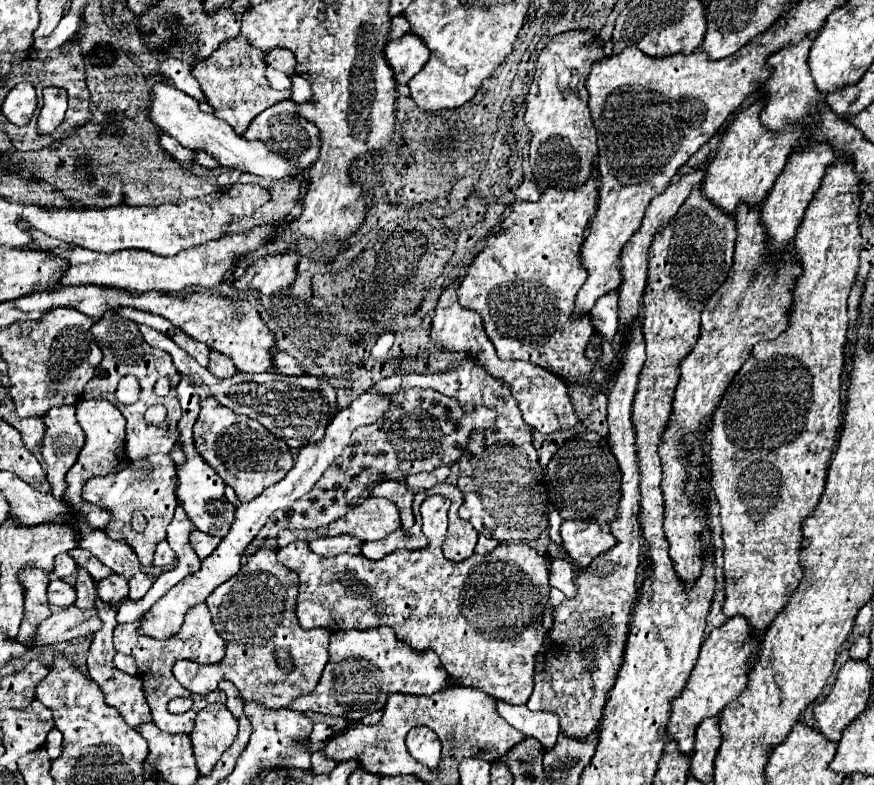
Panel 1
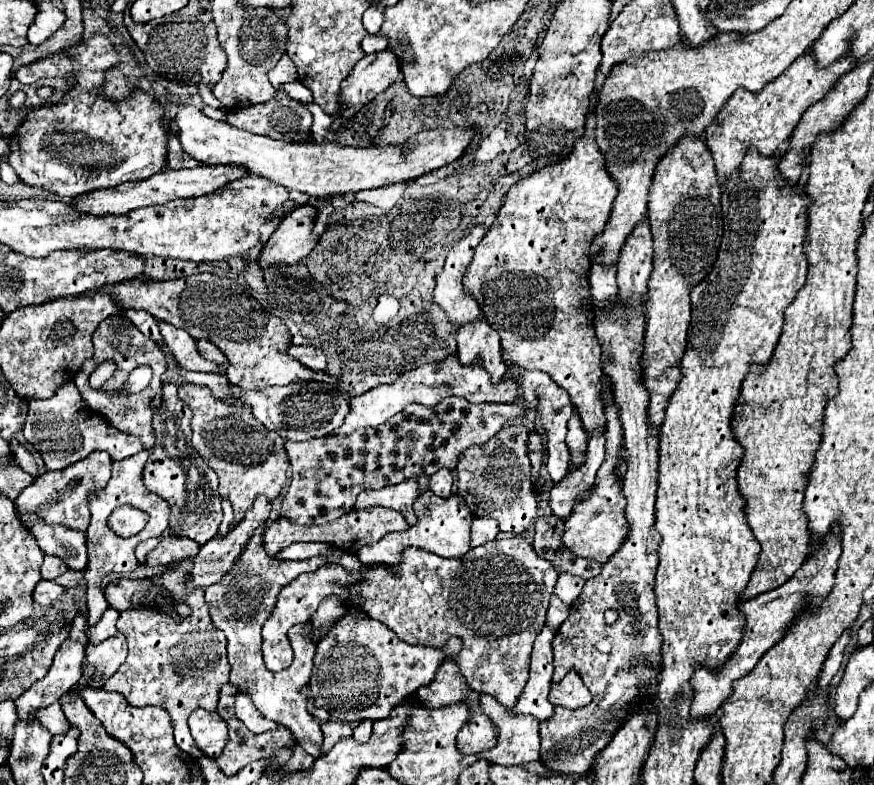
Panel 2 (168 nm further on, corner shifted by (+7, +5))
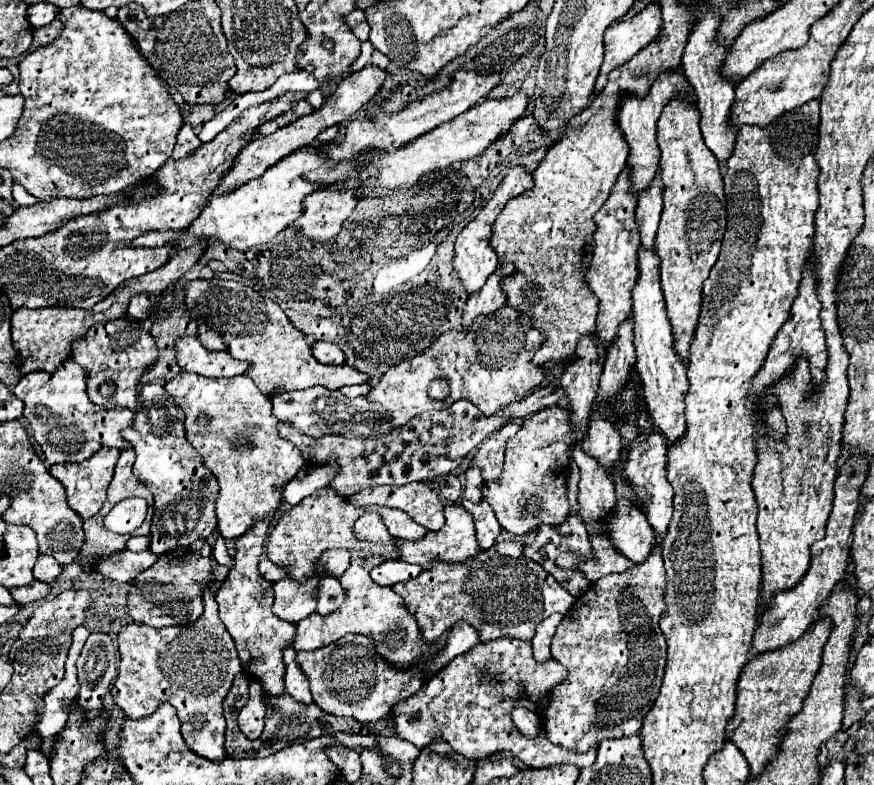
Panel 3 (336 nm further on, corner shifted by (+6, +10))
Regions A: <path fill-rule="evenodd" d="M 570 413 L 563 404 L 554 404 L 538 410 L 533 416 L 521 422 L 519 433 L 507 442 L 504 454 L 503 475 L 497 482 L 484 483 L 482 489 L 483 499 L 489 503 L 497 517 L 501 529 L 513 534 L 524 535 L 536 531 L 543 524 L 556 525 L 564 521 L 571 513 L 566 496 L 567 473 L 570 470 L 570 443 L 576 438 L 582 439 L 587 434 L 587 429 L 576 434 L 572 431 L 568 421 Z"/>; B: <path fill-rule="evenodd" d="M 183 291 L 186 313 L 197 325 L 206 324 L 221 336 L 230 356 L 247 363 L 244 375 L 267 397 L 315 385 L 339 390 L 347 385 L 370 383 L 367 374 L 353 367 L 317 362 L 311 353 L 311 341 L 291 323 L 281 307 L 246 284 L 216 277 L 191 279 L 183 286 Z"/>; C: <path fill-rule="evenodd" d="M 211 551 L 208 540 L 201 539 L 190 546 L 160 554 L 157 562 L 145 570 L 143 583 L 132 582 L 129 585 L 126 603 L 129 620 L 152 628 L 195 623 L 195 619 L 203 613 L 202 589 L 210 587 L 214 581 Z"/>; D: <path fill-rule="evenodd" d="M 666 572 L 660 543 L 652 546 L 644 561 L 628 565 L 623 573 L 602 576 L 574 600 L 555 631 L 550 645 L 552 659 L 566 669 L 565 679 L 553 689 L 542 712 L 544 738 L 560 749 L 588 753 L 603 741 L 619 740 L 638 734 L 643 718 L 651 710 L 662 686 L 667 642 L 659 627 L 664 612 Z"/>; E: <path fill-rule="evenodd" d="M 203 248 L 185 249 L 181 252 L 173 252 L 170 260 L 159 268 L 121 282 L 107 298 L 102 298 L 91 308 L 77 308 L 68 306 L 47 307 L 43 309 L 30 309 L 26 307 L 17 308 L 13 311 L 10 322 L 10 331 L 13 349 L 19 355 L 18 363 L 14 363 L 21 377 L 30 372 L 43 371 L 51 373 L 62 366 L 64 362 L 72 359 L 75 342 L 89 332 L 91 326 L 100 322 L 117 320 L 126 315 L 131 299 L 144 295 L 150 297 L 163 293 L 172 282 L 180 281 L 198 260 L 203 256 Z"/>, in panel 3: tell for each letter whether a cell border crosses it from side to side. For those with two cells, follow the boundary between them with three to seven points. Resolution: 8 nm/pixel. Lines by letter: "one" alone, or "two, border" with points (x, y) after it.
A: one
B: one
C: one
D: one
E: one

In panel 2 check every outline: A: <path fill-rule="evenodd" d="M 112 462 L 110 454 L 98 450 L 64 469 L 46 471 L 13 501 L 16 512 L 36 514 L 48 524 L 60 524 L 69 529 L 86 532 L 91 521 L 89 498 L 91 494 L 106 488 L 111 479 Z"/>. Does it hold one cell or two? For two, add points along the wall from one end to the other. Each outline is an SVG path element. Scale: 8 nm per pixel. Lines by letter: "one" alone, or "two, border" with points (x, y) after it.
A: one

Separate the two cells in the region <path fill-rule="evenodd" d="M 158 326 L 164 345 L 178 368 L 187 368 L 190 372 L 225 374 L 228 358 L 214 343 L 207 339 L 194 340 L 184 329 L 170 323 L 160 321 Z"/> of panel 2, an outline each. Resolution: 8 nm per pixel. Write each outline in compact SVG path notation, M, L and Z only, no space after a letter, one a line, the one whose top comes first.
M158 322L164 345L177 362L178 368L187 368L190 372L210 372L225 374L227 366L208 361L198 352L197 343L184 329L170 323Z
M198 339L196 343L198 352L202 357L208 359L208 361L218 363L219 365L228 366L228 358L214 343L211 343L207 339Z

